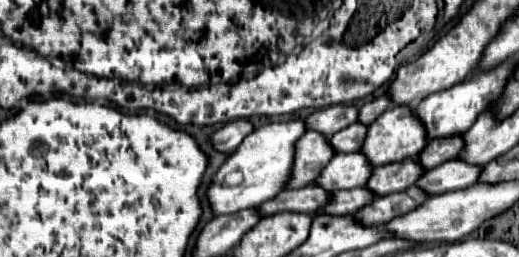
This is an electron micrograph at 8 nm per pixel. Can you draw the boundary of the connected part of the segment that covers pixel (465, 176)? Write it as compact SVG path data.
M453 158L433 170L427 170L427 174L423 174L417 180L417 186L427 190L429 194L461 190L461 188L467 188L473 182L477 182L481 176L481 170L483 170L483 166L479 166L479 164L469 164L463 158Z

